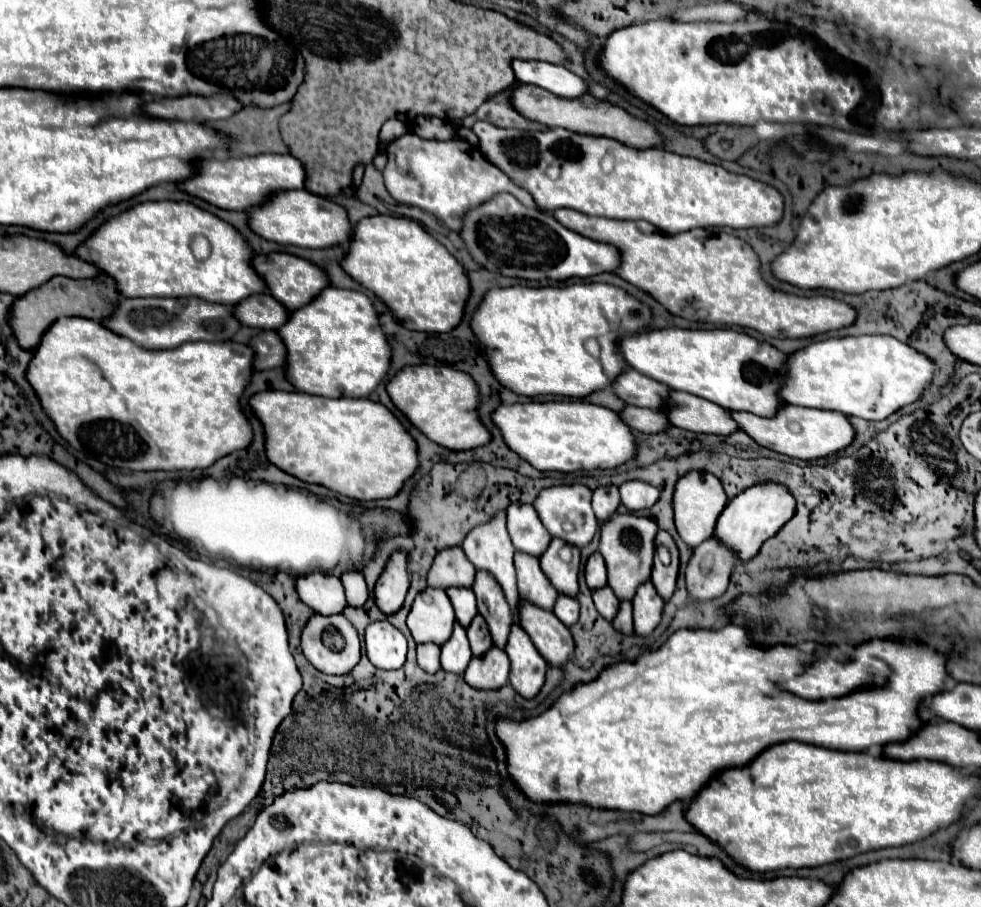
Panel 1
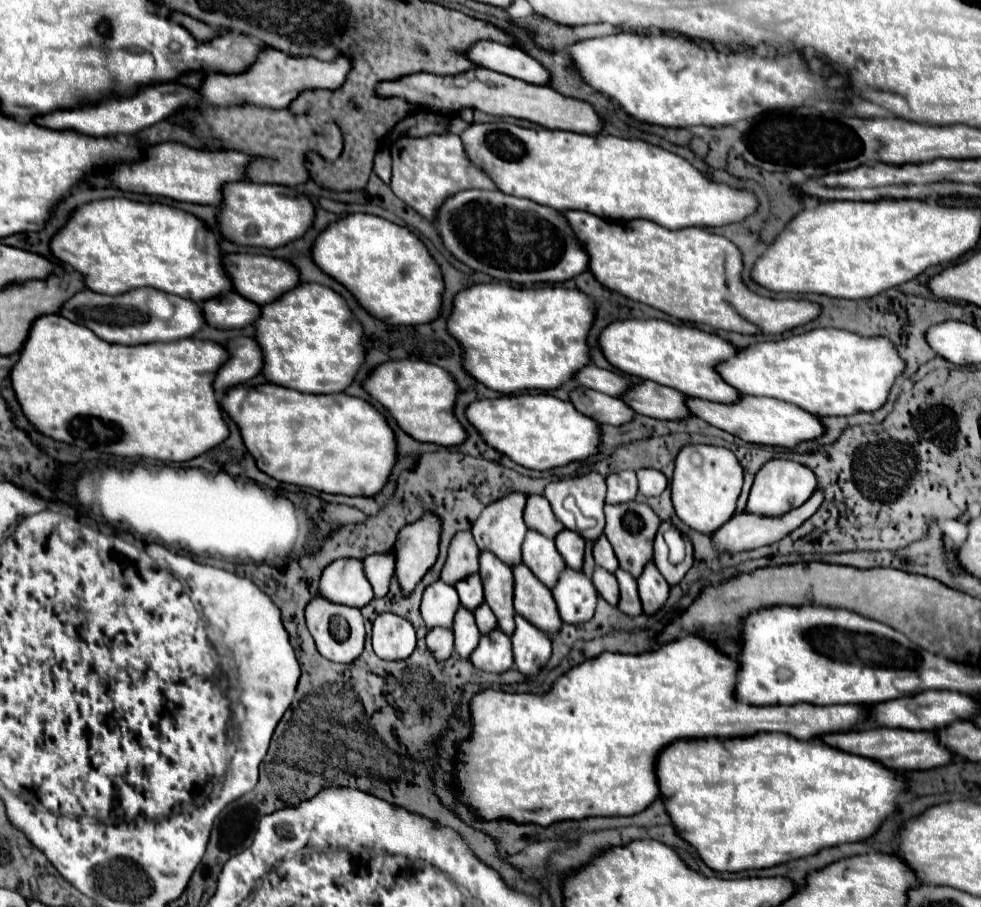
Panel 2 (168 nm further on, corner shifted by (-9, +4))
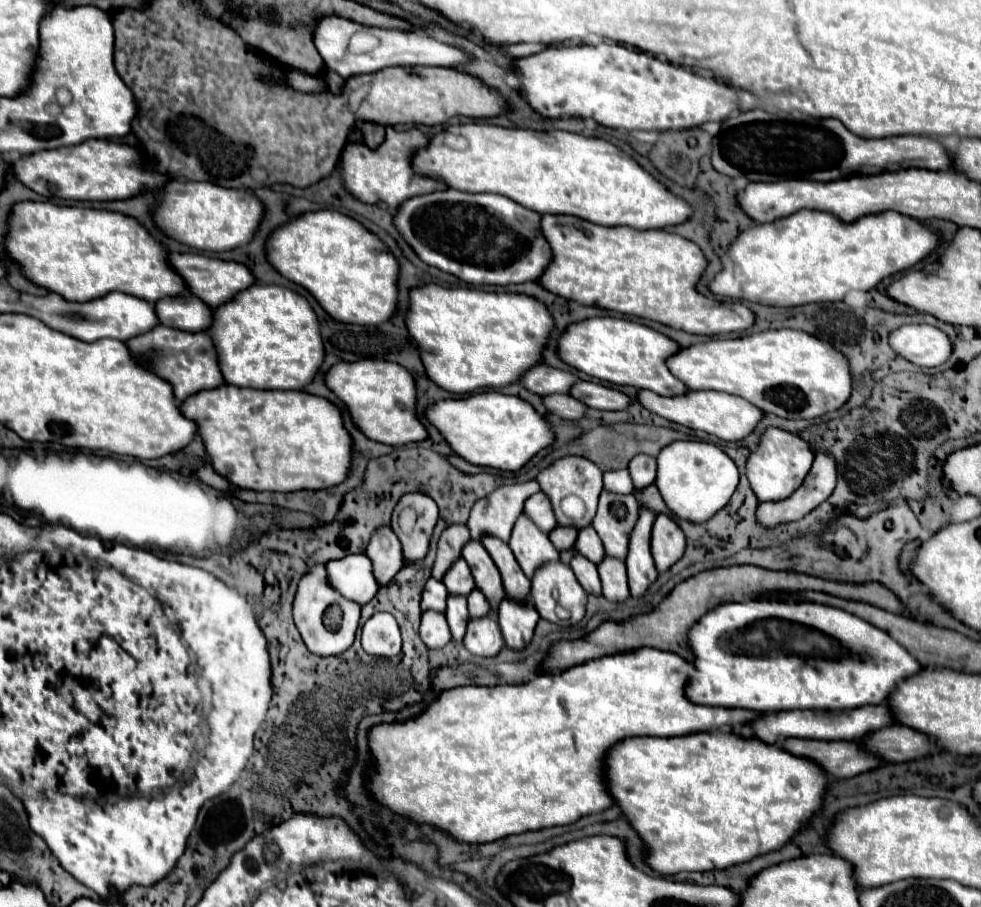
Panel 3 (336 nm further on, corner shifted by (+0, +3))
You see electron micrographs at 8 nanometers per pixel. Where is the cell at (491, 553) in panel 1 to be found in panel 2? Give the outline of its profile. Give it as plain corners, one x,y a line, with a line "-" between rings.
513,492
513,494
505,496
503,500
493,502
491,506
485,508
485,512
479,516
479,520
471,528
471,534
473,534
479,550
493,552
501,562
505,562
511,568
521,564
521,544
523,544
523,538
525,538
525,532
527,532
527,526
523,522
525,500
527,500
525,494

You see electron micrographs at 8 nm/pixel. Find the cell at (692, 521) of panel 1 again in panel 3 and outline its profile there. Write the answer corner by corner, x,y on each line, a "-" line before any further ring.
674,441
672,445
666,445
658,453
656,461
658,471
654,485
658,487
670,511
692,523
708,521
716,511
720,511
730,501
738,485
738,469
734,461
714,443

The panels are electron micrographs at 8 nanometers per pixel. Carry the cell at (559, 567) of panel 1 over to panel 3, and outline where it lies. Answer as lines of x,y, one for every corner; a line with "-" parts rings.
554,527
550,531
550,541
554,543
554,547
558,551
572,549
576,537
578,537
578,529
574,529
574,527

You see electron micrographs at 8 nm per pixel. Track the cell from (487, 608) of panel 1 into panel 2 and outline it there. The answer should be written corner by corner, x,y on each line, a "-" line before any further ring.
481,552
479,576
485,588
485,602
497,616
497,628
507,636
515,630
515,608
513,608
513,570
507,568
495,554

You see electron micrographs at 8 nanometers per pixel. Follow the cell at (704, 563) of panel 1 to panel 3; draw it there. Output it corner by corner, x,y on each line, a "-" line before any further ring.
816,453
812,469
804,477
796,493
792,493
782,501
760,503
756,517
764,527
798,521
814,507
818,507
822,501
826,501
834,491
834,487
836,487
834,457
830,457
830,453

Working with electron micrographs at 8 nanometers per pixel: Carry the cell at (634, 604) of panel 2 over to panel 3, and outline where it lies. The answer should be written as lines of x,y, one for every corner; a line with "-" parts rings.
606,555
598,563
598,573
602,581
602,595
610,601
626,601
630,597
626,581
626,565
622,559

